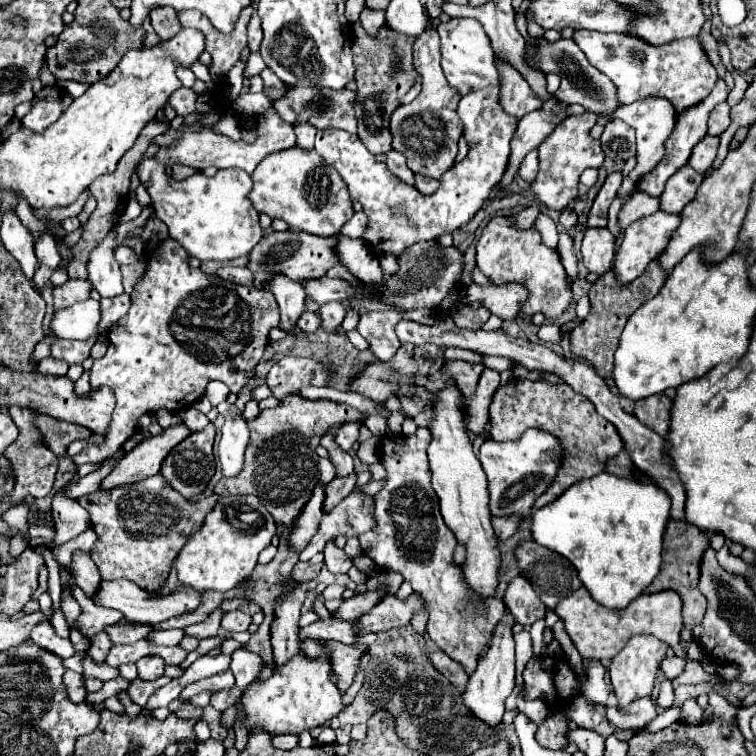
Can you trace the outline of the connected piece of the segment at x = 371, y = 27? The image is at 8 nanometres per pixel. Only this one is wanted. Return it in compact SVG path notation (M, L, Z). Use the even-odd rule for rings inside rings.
M363 9L360 14L361 25L367 29L367 35L377 35L379 27L385 25L385 11Z

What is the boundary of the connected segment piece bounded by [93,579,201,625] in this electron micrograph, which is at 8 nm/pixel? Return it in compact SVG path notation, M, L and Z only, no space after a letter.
M117 579L117 581L103 581L103 587L99 587L99 591L97 591L97 595L95 595L93 601L95 601L95 605L121 611L127 621L155 625L155 623L167 621L171 617L195 611L199 607L199 603L201 603L201 593L193 591L191 587L183 587L181 591L177 591L177 593L173 593L169 597L155 597L155 595L139 589L135 583L131 583L127 579Z

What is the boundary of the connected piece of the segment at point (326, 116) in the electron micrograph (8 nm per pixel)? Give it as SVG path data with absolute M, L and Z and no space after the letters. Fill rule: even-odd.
M291 87L285 97L281 97L279 101L273 101L275 111L281 115L281 119L285 119L287 123L297 123L297 121L307 121L317 129L327 129L327 127L335 127L335 129L343 129L349 133L357 133L357 119L355 119L355 93L349 89L339 89L339 91L331 91L331 89L309 89L309 87Z

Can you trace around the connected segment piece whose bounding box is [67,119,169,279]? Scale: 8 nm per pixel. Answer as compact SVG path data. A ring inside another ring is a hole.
M151 119L151 123L147 123L139 135L139 139L135 141L135 145L121 157L121 161L117 163L117 169L115 173L109 173L109 175L103 175L99 179L95 179L95 183L91 183L89 191L91 195L97 199L97 209L91 213L89 221L83 225L83 233L81 233L81 239L79 243L71 249L73 257L71 257L71 263L67 265L67 275L71 279L87 279L87 259L89 259L89 253L97 247L97 243L109 233L111 227L115 227L119 223L119 217L123 215L125 211L125 203L127 203L127 195L129 195L129 179L131 179L131 173L137 165L137 161L143 157L145 149L149 147L151 139L159 133L165 133L169 129L169 121L157 121L157 119Z

